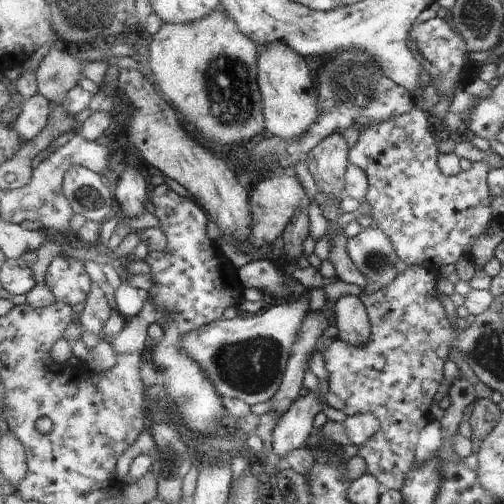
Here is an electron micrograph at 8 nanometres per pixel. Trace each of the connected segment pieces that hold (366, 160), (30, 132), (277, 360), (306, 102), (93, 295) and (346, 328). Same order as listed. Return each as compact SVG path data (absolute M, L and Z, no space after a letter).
M415 105L415 110L407 114L377 126L367 126L367 130L359 133L358 143L350 149L349 160L367 172L370 187L366 198L374 205L373 218L395 244L400 259L407 267L422 265L439 274L443 266L456 264L465 254L470 254L475 240L483 236L491 228L491 222L496 220L491 214L494 196L487 184L487 174L493 168L485 161L477 161L468 171L445 176L437 166L439 137L429 130L429 113Z
M40 93L23 102L20 114L15 121L15 128L27 142L33 137L39 136L47 126L52 115L52 107L53 104Z
M308 290L305 297L291 300L286 305L271 306L264 313L238 314L234 319L221 319L199 330L193 330L183 338L183 352L187 352L187 358L194 358L195 362L203 367L207 378L215 383L215 388L223 397L241 399L251 406L265 401L269 402L281 388L293 344L297 342L303 320L310 311Z
M271 42L258 50L258 85L263 97L263 110L268 135L279 138L297 138L303 130L318 120L319 96L311 78L308 59L287 42Z
M93 283L90 293L87 294L84 309L79 316L81 331L101 337L101 330L113 312L111 308L105 291Z
M353 294L342 295L336 301L335 312L337 338L351 346L367 346L367 342L371 342L374 327L362 299Z

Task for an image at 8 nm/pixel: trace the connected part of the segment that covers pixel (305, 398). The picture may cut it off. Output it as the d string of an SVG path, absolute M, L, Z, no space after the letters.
M304 391L291 406L291 410L281 418L272 432L272 448L279 458L284 459L297 448L307 447L309 436L315 433L313 420L319 412L323 412L319 394Z

